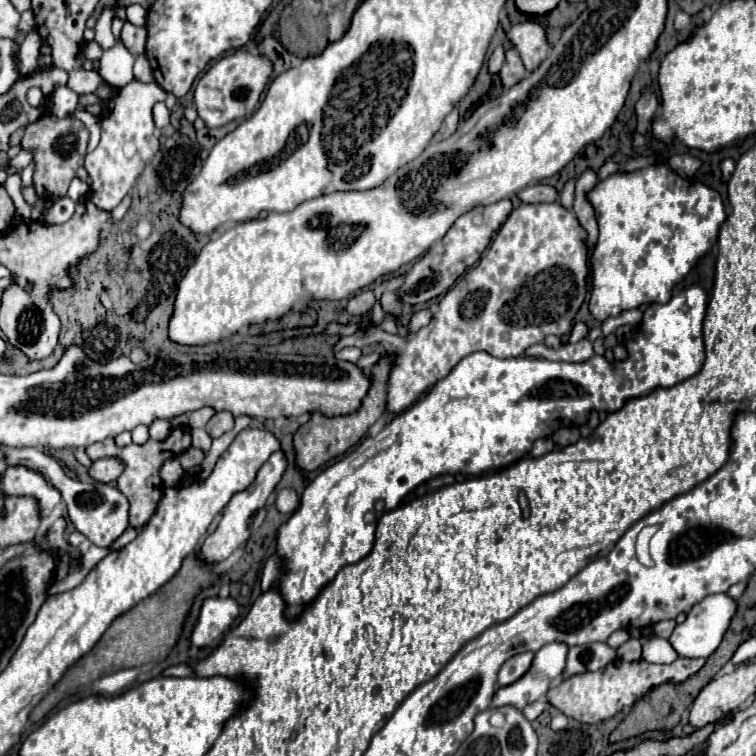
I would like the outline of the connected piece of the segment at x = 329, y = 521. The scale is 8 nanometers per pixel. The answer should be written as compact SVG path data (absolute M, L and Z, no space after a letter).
M699 285L673 295L665 305L649 305L643 315L643 325L639 325L637 339L625 343L629 351L627 361L615 361L613 365L599 355L593 355L593 359L585 363L557 363L543 357L497 359L483 351L461 359L445 379L441 379L407 411L399 413L377 437L363 439L351 453L321 471L305 487L299 509L285 525L281 525L277 537L277 553L283 559L283 569L289 569L279 577L279 591L287 601L287 615L297 617L303 611L303 605L313 601L317 593L335 579L339 569L361 561L373 549L377 521L387 511L393 511L399 501L419 483L443 473L477 475L487 469L507 467L527 457L535 439L549 437L559 427L587 421L593 409L617 411L629 397L645 395L655 387L671 387L695 375L705 361L701 333L705 305L707 295Z

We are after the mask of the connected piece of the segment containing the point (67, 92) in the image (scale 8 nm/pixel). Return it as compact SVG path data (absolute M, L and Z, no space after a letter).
M60 86L53 92L52 107L51 96L48 101L48 108L50 112L56 117L63 118L73 114L79 95L73 92L68 86Z

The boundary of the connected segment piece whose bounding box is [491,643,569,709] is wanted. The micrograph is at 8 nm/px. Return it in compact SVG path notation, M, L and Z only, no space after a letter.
M547 643L543 645L535 657L533 663L523 675L523 679L517 679L511 683L511 687L499 687L493 695L491 709L501 705L513 705L517 709L523 709L527 703L537 701L547 693L551 683L563 675L563 667L567 663L567 643Z

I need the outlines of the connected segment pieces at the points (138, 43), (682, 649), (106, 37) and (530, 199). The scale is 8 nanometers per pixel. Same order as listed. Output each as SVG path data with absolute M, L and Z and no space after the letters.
M125 23L123 31L121 31L121 41L133 55L139 55L139 53L145 51L147 29L145 27L135 27L131 23Z
M725 593L707 595L703 601L699 601L687 613L687 621L675 627L673 635L669 637L673 649L679 653L679 657L703 657L703 659L707 659L719 647L721 637L729 627L729 621L735 615L735 609L737 609L737 603L731 597L727 597Z
M107 7L101 17L97 19L97 25L95 25L95 41L103 47L103 49L111 49L113 43L115 43L115 37L111 33L111 21L115 17L115 11L111 7Z
M535 183L535 185L529 185L525 189L521 189L517 193L517 197L523 201L523 203L541 203L541 201L555 201L557 193L551 185L545 185L545 183Z

